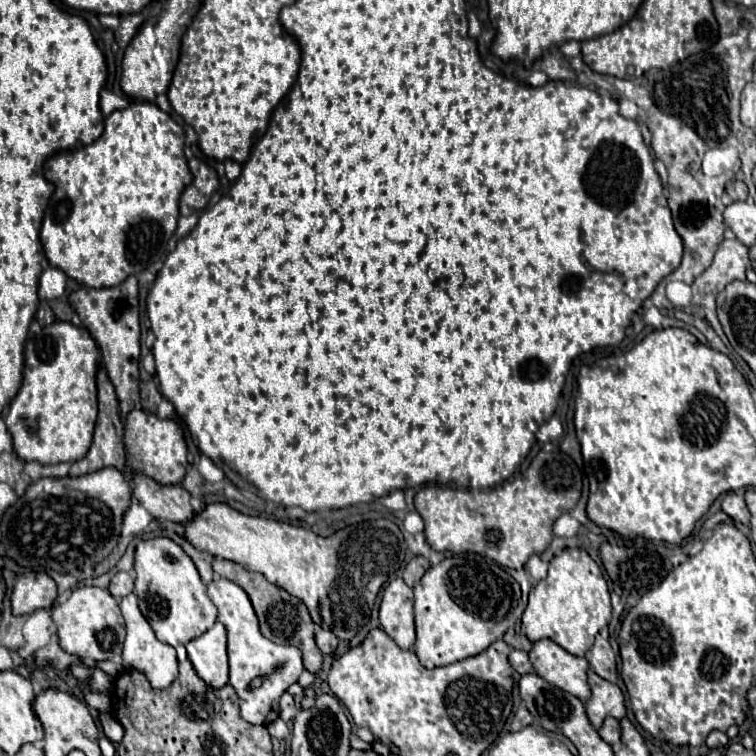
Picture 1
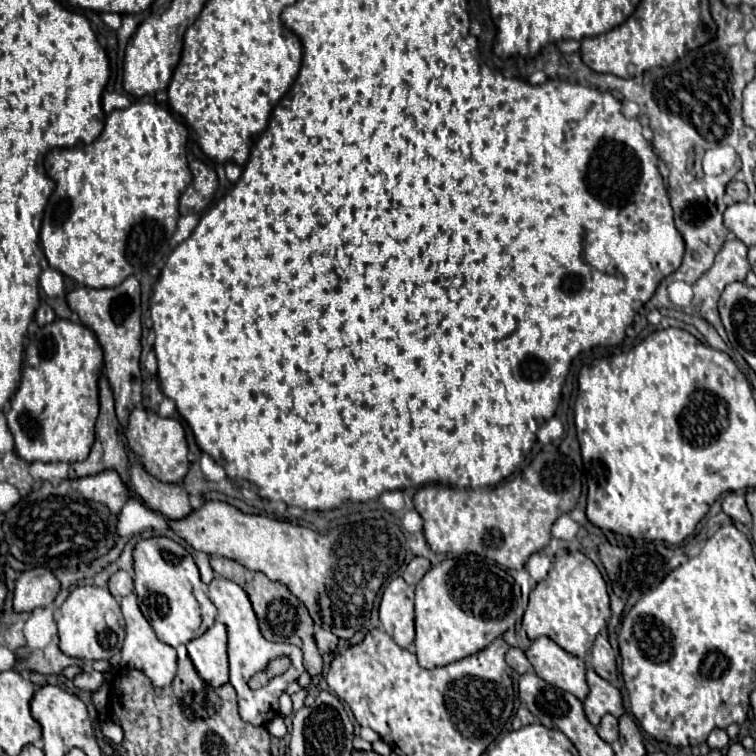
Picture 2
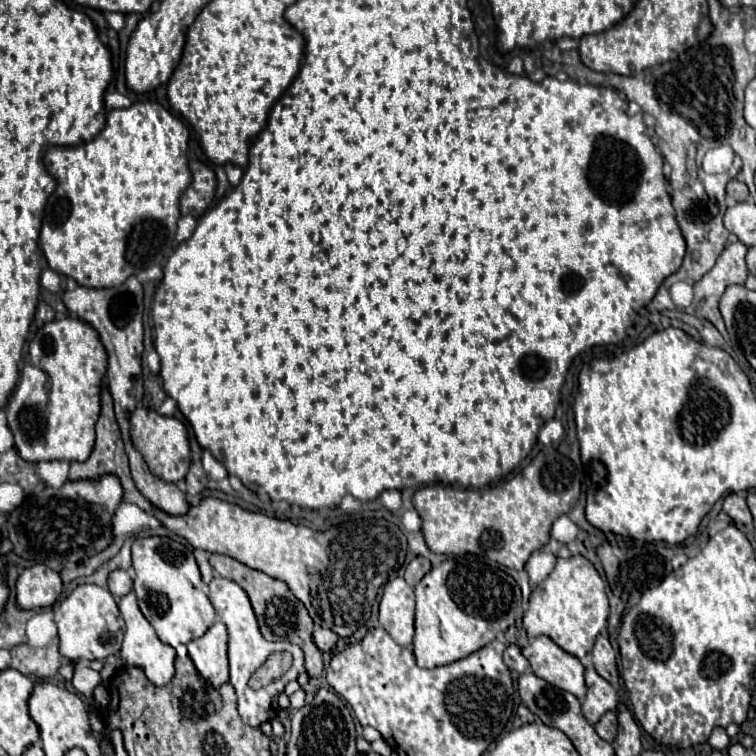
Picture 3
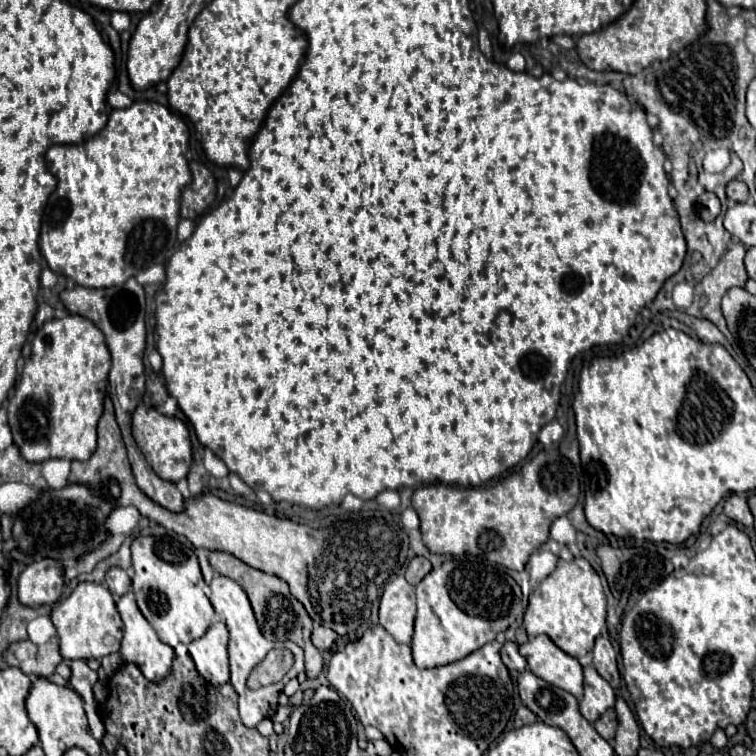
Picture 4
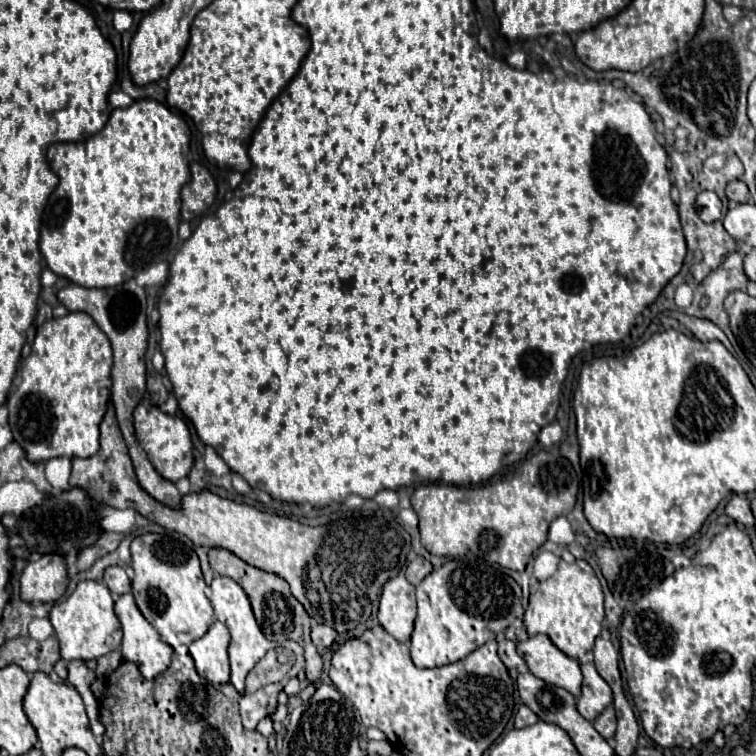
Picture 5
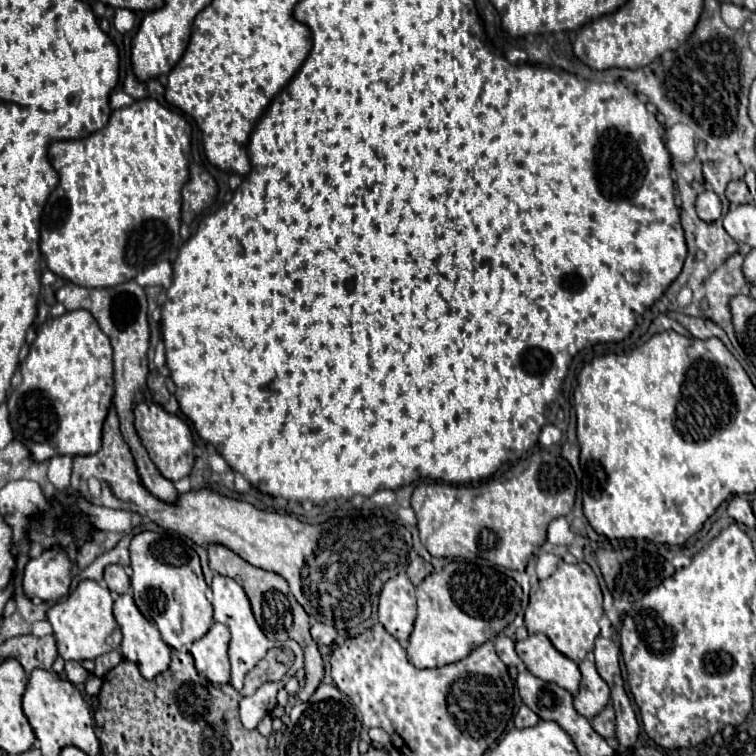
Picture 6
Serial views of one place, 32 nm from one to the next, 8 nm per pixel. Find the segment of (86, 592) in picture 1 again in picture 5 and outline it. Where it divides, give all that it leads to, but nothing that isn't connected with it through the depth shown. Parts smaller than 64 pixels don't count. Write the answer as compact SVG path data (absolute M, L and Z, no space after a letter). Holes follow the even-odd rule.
M92 580L78 582L76 590L68 598L64 598L52 606L50 622L60 640L60 656L66 662L70 662L70 660L86 662L92 658L100 658L104 654L118 650L120 642L122 642L122 626L114 612L112 594L100 582L92 582Z

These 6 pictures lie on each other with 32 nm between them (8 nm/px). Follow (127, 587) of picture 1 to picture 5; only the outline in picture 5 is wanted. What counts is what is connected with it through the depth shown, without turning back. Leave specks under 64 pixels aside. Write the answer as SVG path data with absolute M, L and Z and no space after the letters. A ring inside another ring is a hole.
M110 566L104 574L104 584L110 588L110 592L114 596L122 596L126 592L130 592L130 578L126 574L124 568L120 566Z

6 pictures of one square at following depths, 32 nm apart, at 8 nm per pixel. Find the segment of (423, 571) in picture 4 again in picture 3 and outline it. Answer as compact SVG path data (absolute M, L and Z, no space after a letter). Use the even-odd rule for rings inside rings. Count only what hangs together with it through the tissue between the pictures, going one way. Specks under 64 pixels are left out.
M418 556L418 558L412 558L412 562L408 564L408 568L406 568L406 572L404 572L404 580L406 580L410 586L416 586L430 568L432 568L432 566L430 566L430 562L428 562L426 558L420 558L420 556Z

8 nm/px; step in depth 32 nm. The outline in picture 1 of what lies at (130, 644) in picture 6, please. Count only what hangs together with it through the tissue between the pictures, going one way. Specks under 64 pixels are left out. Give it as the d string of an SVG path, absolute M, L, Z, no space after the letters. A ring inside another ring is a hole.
M128 594L126 598L122 598L120 606L122 606L124 622L126 622L126 632L128 632L126 642L124 642L124 652L122 652L124 668L126 670L138 670L138 672L142 672L148 678L148 682L150 682L152 688L168 688L176 680L176 676L178 676L176 650L170 644L164 644L164 642L160 642L154 636L150 624L142 616L142 612L138 610L136 594Z

